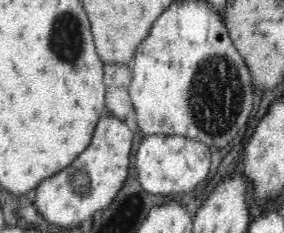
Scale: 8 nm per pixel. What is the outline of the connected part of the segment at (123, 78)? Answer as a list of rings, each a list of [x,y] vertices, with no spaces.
[[[103,64],[106,112],[124,121],[130,121],[133,113],[133,103],[129,93],[130,80],[129,64]]]

